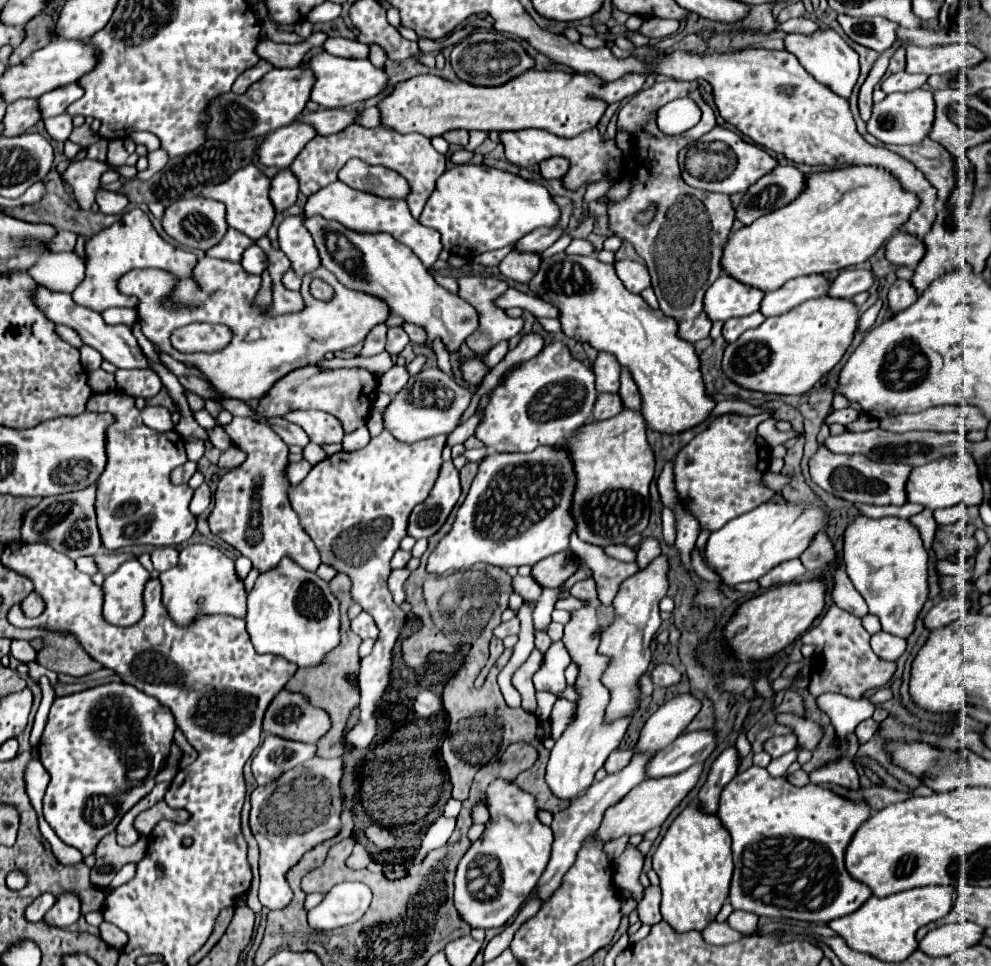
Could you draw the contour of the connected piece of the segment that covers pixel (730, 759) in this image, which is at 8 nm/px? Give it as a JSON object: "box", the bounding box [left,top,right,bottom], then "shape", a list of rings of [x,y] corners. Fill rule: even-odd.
{"box":[698,746,740,812],"shape":[[[728,746],[714,762],[712,768],[708,772],[708,778],[698,794],[700,806],[706,812],[716,812],[718,810],[718,796],[722,792],[722,788],[736,776],[740,768],[740,756],[736,746]]]}

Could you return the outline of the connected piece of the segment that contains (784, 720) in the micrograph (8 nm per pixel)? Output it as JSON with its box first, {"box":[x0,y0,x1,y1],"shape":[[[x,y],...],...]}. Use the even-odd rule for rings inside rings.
{"box":[778,714,820,750],"shape":[[[778,714],[778,722],[784,726],[790,726],[794,730],[794,734],[798,736],[798,742],[808,748],[814,750],[818,740],[820,740],[820,726],[814,724],[812,720],[804,720],[800,716],[794,714]]]}

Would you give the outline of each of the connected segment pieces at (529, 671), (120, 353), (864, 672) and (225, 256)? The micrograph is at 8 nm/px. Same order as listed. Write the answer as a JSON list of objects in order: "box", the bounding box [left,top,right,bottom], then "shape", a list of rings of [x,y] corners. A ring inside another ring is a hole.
[{"box":[512,648,544,712],"shape":[[[534,648],[532,654],[528,656],[528,660],[512,676],[514,688],[522,694],[522,708],[530,710],[530,712],[536,710],[536,698],[534,698],[536,690],[534,690],[534,684],[532,684],[532,676],[540,668],[542,658],[544,658],[544,654],[538,648]]]},{"box":[32,284,150,370],"shape":[[[36,284],[36,288],[32,288],[32,302],[48,316],[48,320],[52,320],[54,324],[64,324],[70,326],[72,330],[78,332],[78,336],[82,338],[84,344],[92,346],[94,350],[98,350],[102,354],[104,360],[108,360],[110,364],[114,364],[116,368],[126,368],[126,370],[134,370],[134,368],[150,368],[148,358],[144,356],[144,352],[140,350],[130,326],[110,326],[104,324],[102,316],[98,312],[92,312],[88,308],[80,308],[74,300],[72,294],[64,294],[64,292],[48,292],[48,288],[44,288],[42,284]]]},{"box":[800,604,896,700],"shape":[[[832,604],[828,612],[820,618],[820,622],[812,626],[808,632],[804,632],[800,640],[802,644],[816,646],[810,674],[810,692],[814,696],[824,692],[836,692],[860,700],[866,698],[866,694],[876,690],[878,686],[884,686],[896,670],[894,662],[886,662],[874,656],[870,648],[870,634],[862,626],[862,620],[858,616],[852,616],[850,612],[844,612],[836,604]]]},{"box":[206,228,254,262],"shape":[[[228,228],[226,236],[222,238],[220,244],[216,244],[212,250],[206,252],[206,256],[212,258],[220,258],[220,260],[230,260],[230,262],[240,262],[242,260],[242,252],[252,246],[254,240],[244,236],[242,232],[236,232],[232,228]]]}]

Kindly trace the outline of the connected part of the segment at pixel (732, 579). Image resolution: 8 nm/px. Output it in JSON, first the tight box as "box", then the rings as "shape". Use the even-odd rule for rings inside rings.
{"box":[704,504,826,586],"shape":[[[760,504],[752,512],[742,514],[724,528],[712,532],[704,548],[704,560],[718,572],[726,586],[758,580],[780,562],[798,558],[808,548],[810,538],[818,530],[826,530],[826,526],[824,512],[810,504]]]}

